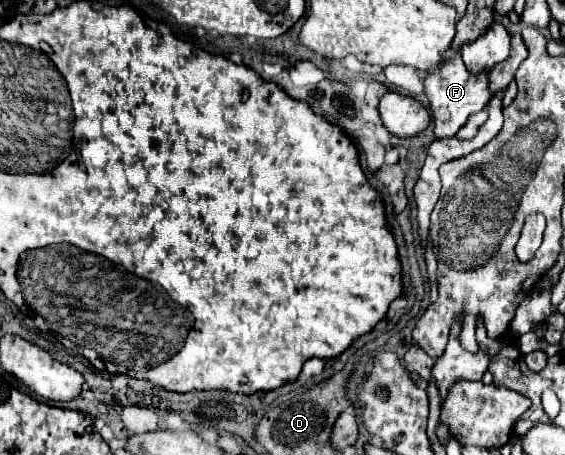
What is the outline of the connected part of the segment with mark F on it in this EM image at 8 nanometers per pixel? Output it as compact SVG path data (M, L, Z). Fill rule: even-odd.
M446 58L424 80L424 94L430 102L432 124L436 138L452 138L472 114L480 112L488 104L488 76L472 76L460 58Z

